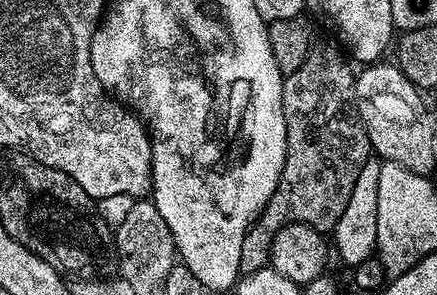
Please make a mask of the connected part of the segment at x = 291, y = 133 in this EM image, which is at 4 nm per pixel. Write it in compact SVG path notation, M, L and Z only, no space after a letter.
M312 45L311 51L305 56L305 64L301 64L297 72L286 75L283 79L281 104L285 112L287 133L285 168L281 168L281 180L273 196L269 196L263 211L247 230L245 240L241 240L240 275L252 274L270 263L273 236L277 236L281 227L291 222L319 224L322 218L336 220L341 217L358 173L372 157L371 141L355 107L355 74L351 70L352 63L345 57L344 51L338 45L335 46Z

